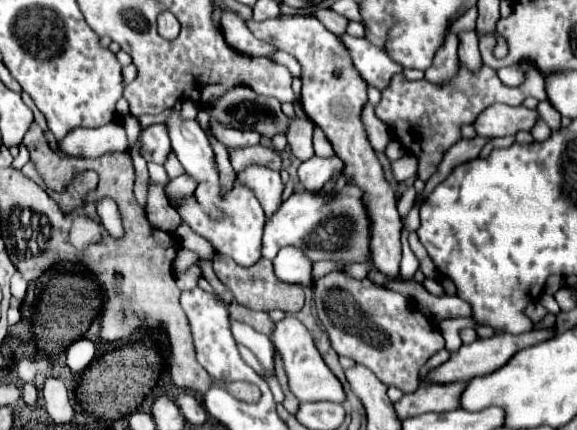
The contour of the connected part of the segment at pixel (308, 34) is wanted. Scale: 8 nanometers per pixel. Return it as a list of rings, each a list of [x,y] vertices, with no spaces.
[[[282,16],[274,20],[248,20],[246,26],[252,30],[252,34],[258,40],[270,42],[278,46],[278,50],[284,50],[292,54],[300,66],[302,66],[302,106],[310,120],[322,128],[328,142],[332,144],[338,158],[346,162],[344,174],[352,176],[352,184],[360,186],[364,194],[364,202],[372,220],[372,262],[376,270],[390,280],[398,276],[400,268],[400,230],[402,220],[396,210],[396,198],[394,190],[384,178],[382,166],[366,138],[364,126],[360,122],[362,106],[366,104],[366,82],[360,78],[360,74],[354,72],[354,66],[350,62],[350,54],[346,54],[346,48],[342,46],[340,38],[324,28],[324,24],[314,16]]]

